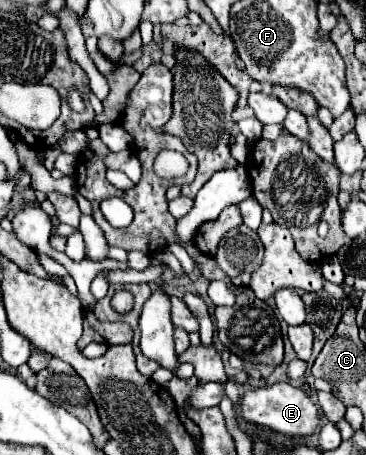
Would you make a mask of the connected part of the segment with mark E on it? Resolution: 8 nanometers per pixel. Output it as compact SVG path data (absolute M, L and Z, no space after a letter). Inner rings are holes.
M276 382L270 388L254 388L248 390L240 398L240 418L248 424L254 424L258 428L270 430L274 434L286 436L286 438L304 438L312 436L318 428L320 414L316 404L308 398L308 394L300 388L290 386L288 382Z

